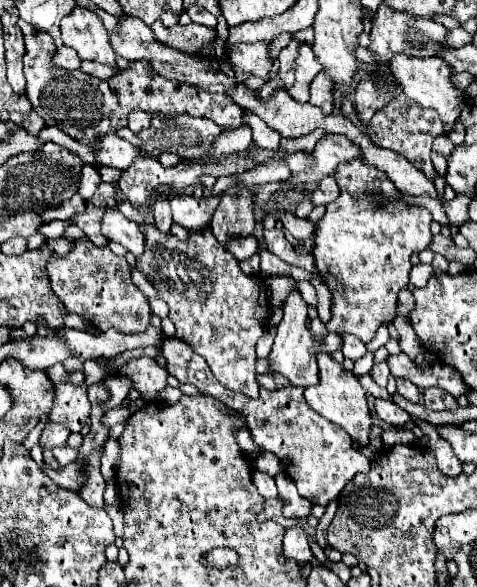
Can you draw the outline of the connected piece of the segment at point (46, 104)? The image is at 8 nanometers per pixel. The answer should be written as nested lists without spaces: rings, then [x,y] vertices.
[[[18,20],[25,44],[23,57],[24,76],[28,80],[26,96],[34,112],[46,122],[46,126],[62,128],[70,138],[80,144],[96,142],[98,134],[116,132],[128,124],[128,114],[132,110],[142,110],[150,114],[190,114],[200,118],[210,118],[218,126],[238,128],[242,124],[242,108],[232,102],[228,94],[212,94],[200,86],[188,86],[184,82],[172,82],[152,70],[148,62],[130,62],[126,70],[110,80],[98,80],[82,70],[64,70],[52,64],[56,52],[52,36],[28,26],[28,22]]]

